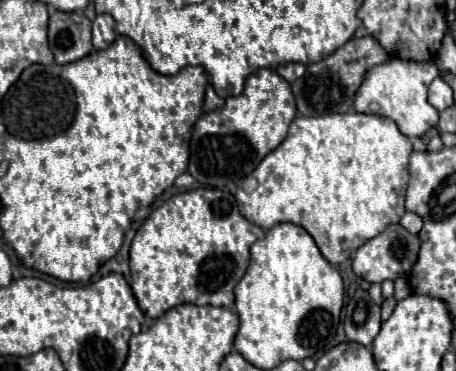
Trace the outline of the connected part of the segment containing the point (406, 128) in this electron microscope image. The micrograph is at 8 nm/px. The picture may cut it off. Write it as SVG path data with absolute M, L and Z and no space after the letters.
M393 57L391 61L379 63L365 73L363 83L355 93L353 107L357 113L373 113L393 119L399 131L409 139L421 137L439 121L439 111L427 101L427 87L435 77L439 77L439 71L433 61L417 63Z

